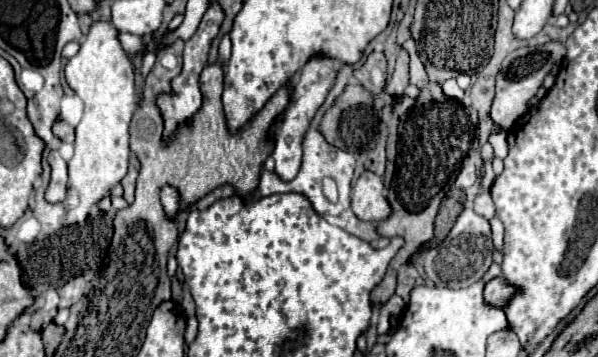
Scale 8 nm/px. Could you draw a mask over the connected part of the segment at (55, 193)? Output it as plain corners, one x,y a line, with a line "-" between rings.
57,150
49,152
47,162
51,166
51,182
45,192
45,198
47,202
61,202
67,192
67,162
61,158

